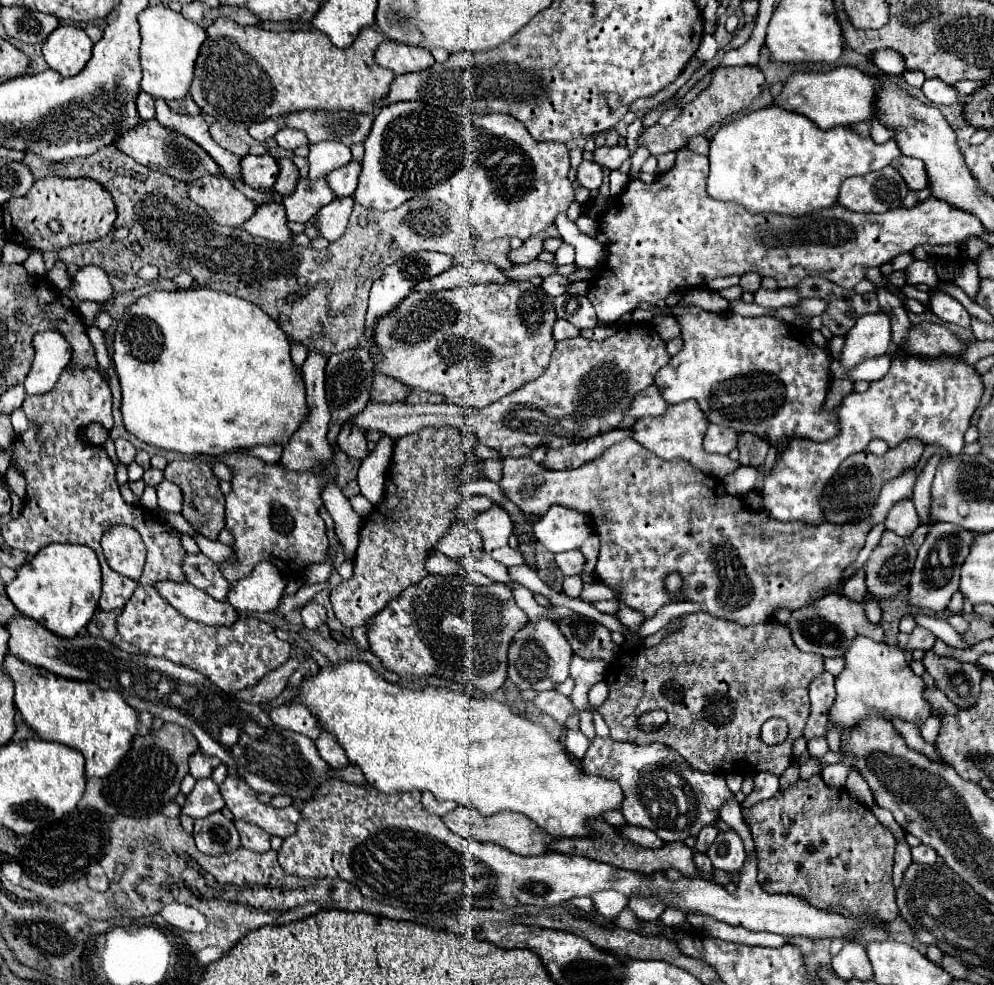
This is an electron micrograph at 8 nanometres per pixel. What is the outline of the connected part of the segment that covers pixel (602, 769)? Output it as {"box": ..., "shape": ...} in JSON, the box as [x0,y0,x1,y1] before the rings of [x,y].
{"box":[582,736,736,842],"shape":[[[596,736],[582,758],[582,770],[618,782],[624,792],[620,812],[626,822],[656,832],[664,842],[696,836],[708,822],[718,818],[724,802],[736,798],[736,794],[726,786],[724,776],[692,770],[676,750],[660,742],[642,746]]]}

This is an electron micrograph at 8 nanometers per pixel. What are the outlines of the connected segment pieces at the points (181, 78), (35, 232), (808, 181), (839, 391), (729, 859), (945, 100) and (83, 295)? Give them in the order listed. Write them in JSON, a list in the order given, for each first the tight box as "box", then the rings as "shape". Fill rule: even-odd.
[{"box":[140,6,208,100],"shape":[[[148,6],[140,18],[140,34],[142,34],[142,92],[162,98],[162,100],[180,100],[190,94],[190,84],[194,80],[196,58],[200,54],[202,44],[208,40],[206,30],[198,24],[186,20],[182,14],[172,12],[168,6]]]},{"box":[2,176,116,252],"shape":[[[48,176],[36,180],[26,196],[10,198],[2,206],[2,214],[4,214],[2,226],[8,240],[46,252],[66,248],[74,242],[94,242],[98,238],[104,238],[114,228],[116,204],[112,202],[112,194],[104,186],[100,186],[100,182],[88,178],[72,180],[72,178]],[[50,220],[62,222],[60,234],[52,234],[48,230]]]},{"box":[708,106,902,218],"shape":[[[768,106],[750,114],[744,114],[724,124],[710,142],[710,176],[708,194],[720,202],[734,202],[744,206],[750,214],[780,214],[800,218],[824,208],[832,208],[838,200],[840,184],[846,178],[862,176],[872,170],[888,166],[894,158],[902,156],[896,140],[886,144],[874,144],[870,138],[860,138],[852,130],[818,130],[814,122],[802,114],[788,112],[780,106]]]},{"box":[822,379,854,412],"shape":[[[834,379],[827,399],[822,406],[823,411],[830,412],[841,404],[842,400],[853,392],[854,382],[849,379]]]},{"box":[706,832,746,872],"shape":[[[724,832],[724,838],[720,836],[718,842],[712,842],[712,846],[706,850],[706,854],[712,860],[714,868],[720,868],[726,872],[740,872],[742,862],[746,858],[742,838],[736,832]]]},{"box":[922,78,964,104],"shape":[[[930,78],[924,82],[922,92],[926,94],[928,100],[932,100],[934,104],[954,104],[954,102],[964,102],[962,94],[954,88],[948,86],[946,82],[940,82],[938,78]]]},{"box":[66,266,113,308],"shape":[[[84,266],[74,276],[74,288],[66,294],[66,302],[72,302],[77,308],[80,300],[106,302],[113,296],[109,274],[100,266]]]}]

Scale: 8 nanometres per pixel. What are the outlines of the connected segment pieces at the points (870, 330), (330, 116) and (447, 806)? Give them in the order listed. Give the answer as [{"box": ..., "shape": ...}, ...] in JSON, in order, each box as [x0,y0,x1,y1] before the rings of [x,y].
[{"box":[840,312,890,372],"shape":[[[884,312],[864,314],[856,320],[852,330],[844,338],[844,348],[840,352],[840,366],[850,372],[854,366],[870,356],[884,354],[890,346],[890,320]]]},{"box":[286,110,372,146],"shape":[[[300,110],[286,116],[286,126],[302,130],[308,144],[336,140],[350,146],[354,142],[364,142],[372,126],[372,116],[330,110]]]},{"box":[422,792,458,816],"shape":[[[422,792],[422,804],[424,804],[424,808],[426,808],[430,814],[436,814],[436,816],[444,816],[444,814],[452,812],[452,810],[458,806],[456,802],[436,800],[430,792]]]}]

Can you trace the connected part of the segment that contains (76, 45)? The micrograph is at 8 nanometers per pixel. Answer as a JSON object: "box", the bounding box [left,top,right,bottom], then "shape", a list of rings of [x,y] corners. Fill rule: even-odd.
{"box":[42,26,92,76],"shape":[[[58,26],[44,42],[42,54],[48,66],[62,76],[78,74],[92,56],[92,40],[78,26]]]}

